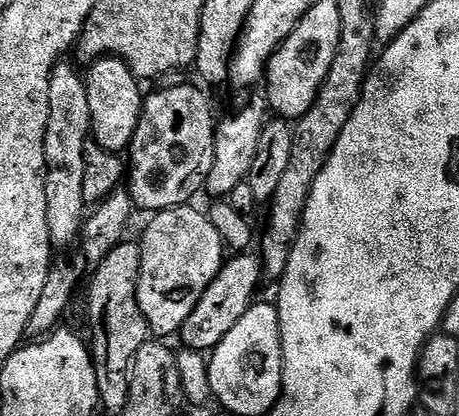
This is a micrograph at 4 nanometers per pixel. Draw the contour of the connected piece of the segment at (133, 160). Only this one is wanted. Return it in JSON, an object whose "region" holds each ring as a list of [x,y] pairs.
{"region":[[[186,85],[176,87],[175,89],[163,89],[162,91],[154,90],[153,95],[146,94],[141,104],[141,120],[135,129],[135,137],[132,143],[129,144],[127,152],[127,190],[129,196],[133,199],[134,208],[141,207],[148,213],[156,213],[158,211],[166,211],[172,207],[183,207],[190,202],[189,199],[196,191],[200,192],[205,185],[207,173],[211,173],[211,161],[215,161],[215,118],[213,119],[213,111],[209,108],[209,99],[197,87]]]}

